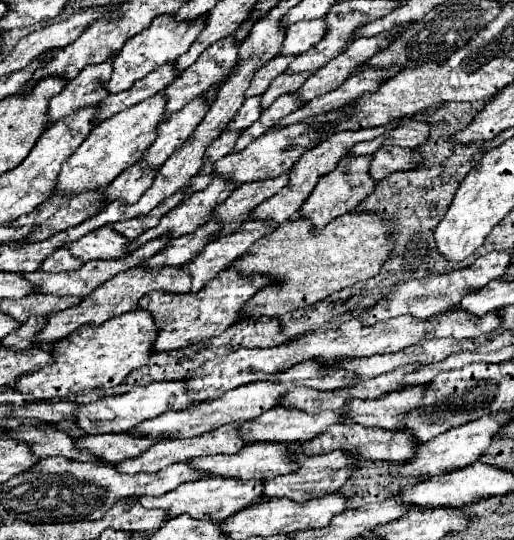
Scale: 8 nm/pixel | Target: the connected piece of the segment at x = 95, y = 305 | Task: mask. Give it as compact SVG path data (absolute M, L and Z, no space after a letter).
M136 266L132 270L120 272L114 278L106 280L102 286L98 286L92 294L88 294L80 304L66 308L58 314L52 314L46 324L42 326L40 332L36 332L36 340L34 346L46 346L50 342L56 342L60 338L66 338L68 334L72 334L76 328L84 326L84 324L102 324L114 316L126 314L130 310L136 308L138 298L142 298L144 294L152 292L152 290L164 290L170 294L186 294L190 288L190 278L186 278L186 272L180 268L162 268L162 270L142 270L142 266Z

